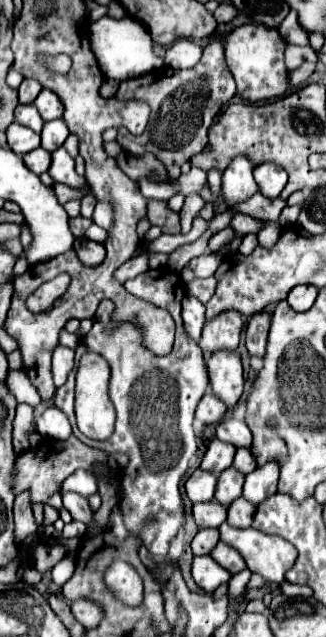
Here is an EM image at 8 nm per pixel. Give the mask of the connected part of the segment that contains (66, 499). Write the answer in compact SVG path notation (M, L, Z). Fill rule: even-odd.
M63 493L63 507L71 513L73 519L83 521L85 525L89 525L93 519L93 511L91 511L87 499L77 493Z

